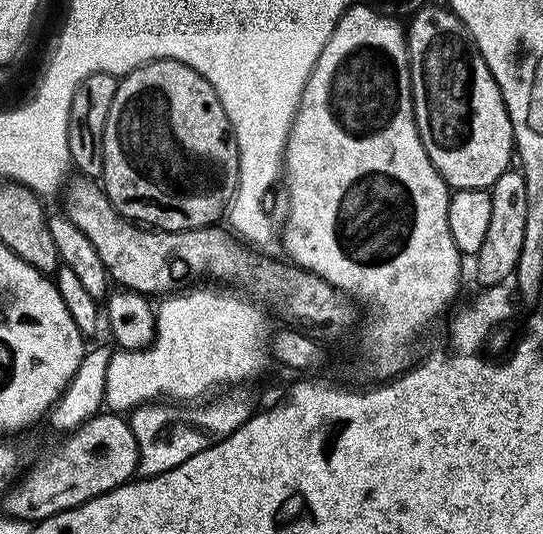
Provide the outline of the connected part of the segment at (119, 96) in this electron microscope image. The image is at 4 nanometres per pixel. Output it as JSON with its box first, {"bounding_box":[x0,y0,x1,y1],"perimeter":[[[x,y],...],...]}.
{"bounding_box":[102,60,240,232],"perimeter":[[[152,60],[141,68],[127,73],[117,83],[114,102],[110,102],[110,114],[106,118],[104,131],[104,175],[102,187],[112,207],[126,220],[135,222],[140,226],[147,226],[152,230],[162,232],[190,231],[208,225],[215,225],[217,221],[229,210],[229,205],[235,197],[236,187],[240,182],[238,170],[238,146],[236,138],[232,135],[232,124],[226,118],[226,110],[222,110],[222,102],[218,102],[218,94],[214,86],[198,70],[186,66],[177,60]]]}

